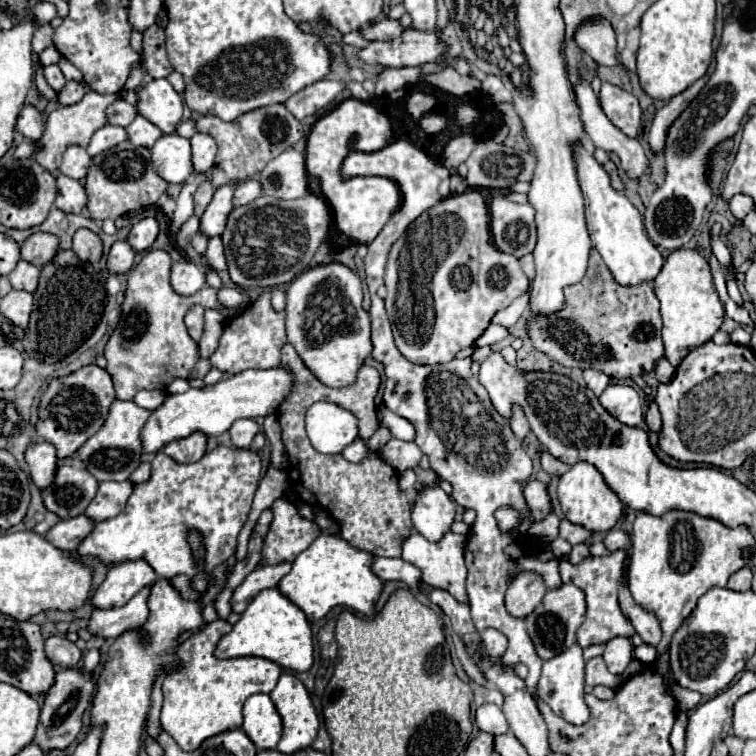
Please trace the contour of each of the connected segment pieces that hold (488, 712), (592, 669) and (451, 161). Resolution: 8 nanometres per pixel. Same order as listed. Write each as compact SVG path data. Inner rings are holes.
M492 703L480 705L476 709L476 725L480 727L480 731L492 733L492 735L500 735L508 731L508 721L504 713L500 711L498 705L492 705Z
M594 657L594 659L586 661L586 685L590 685L590 687L608 685L612 689L618 689L622 685L622 677L612 675L606 669L606 663L604 663L602 657Z
M460 135L454 137L446 149L444 149L444 165L446 167L458 167L460 163L470 157L470 153L476 149L476 139L472 135Z

